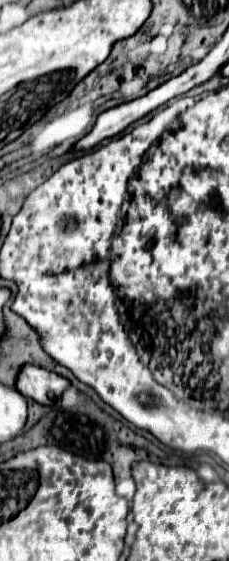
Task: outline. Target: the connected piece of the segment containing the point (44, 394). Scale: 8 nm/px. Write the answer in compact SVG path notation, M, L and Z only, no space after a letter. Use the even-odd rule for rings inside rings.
M24 364L16 376L16 390L22 396L26 396L26 398L30 396L38 404L46 404L46 406L54 404L66 386L70 386L70 382L66 378L62 378L56 372L50 372L46 368L32 366L32 364Z

